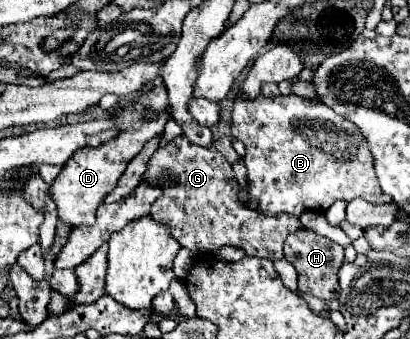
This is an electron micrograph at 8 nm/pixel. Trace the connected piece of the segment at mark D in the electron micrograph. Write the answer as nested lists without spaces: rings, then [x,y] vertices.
[[[165,85],[143,93],[139,97],[139,101],[135,101],[131,107],[117,113],[117,123],[121,125],[121,129],[125,129],[125,133],[121,133],[121,137],[117,141],[107,141],[105,145],[101,145],[97,149],[81,149],[81,153],[73,153],[73,157],[63,165],[61,173],[49,187],[49,195],[57,205],[57,215],[65,225],[75,229],[81,225],[95,223],[97,207],[103,203],[103,197],[115,189],[127,163],[133,159],[135,153],[141,151],[141,147],[149,139],[155,137],[155,133],[161,133],[167,123],[167,117],[157,117],[157,121],[137,121],[137,113],[141,113],[141,109],[145,109],[145,107],[161,109],[167,103],[169,103],[169,99],[165,93]]]

